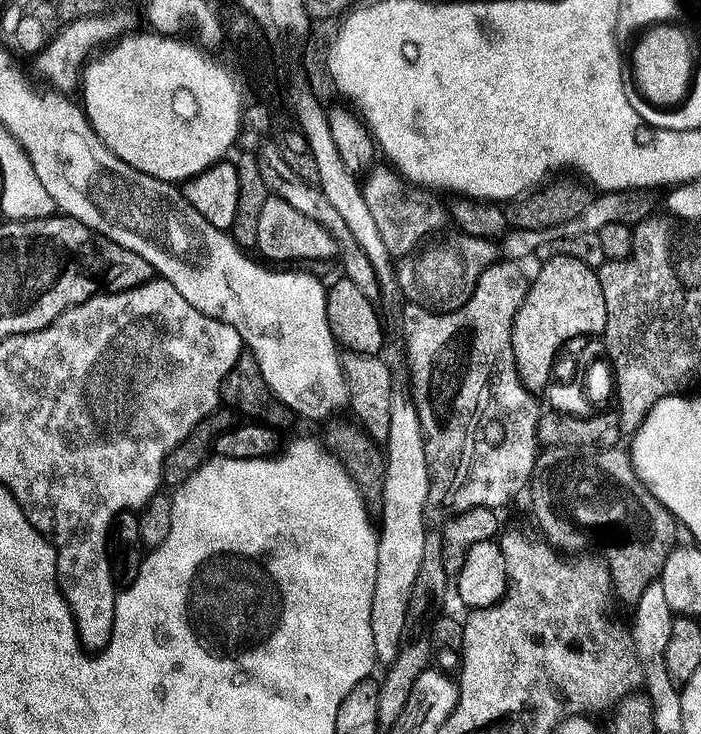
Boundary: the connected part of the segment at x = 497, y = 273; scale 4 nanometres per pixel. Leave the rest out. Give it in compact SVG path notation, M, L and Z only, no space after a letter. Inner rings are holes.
M497 262L491 264L489 268L480 276L480 281L476 283L476 288L472 291L467 302L461 305L457 311L441 314L439 311L431 310L420 304L411 302L405 303L404 308L404 340L408 343L408 372L412 375L412 388L410 395L416 404L418 418L424 431L424 445L426 446L426 462L428 463L429 476L432 479L432 489L428 499L428 511L433 525L443 526L452 517L462 514L466 510L475 508L491 508L501 510L520 491L527 489L532 482L536 457L541 451L540 435L538 426L542 415L542 407L538 401L538 396L525 388L522 378L519 376L514 354L514 324L524 300L528 296L530 276L523 272L521 265L516 262Z

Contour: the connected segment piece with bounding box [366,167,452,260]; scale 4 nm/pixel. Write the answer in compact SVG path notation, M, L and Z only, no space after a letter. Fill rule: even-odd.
M384 168L374 171L368 178L368 184L366 180L367 206L392 258L407 259L419 251L426 236L440 232L444 224L450 224L451 215L447 205L438 202L439 197L435 193L427 189L408 188L407 183L395 171Z

